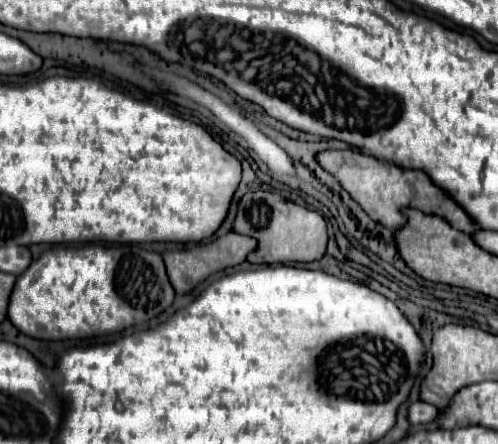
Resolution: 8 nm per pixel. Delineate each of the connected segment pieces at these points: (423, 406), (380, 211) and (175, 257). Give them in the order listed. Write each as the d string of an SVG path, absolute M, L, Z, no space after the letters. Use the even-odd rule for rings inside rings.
M418 401L418 403L410 405L408 417L410 417L410 423L412 423L412 425L432 423L432 421L438 417L438 407L434 407L434 405L430 405L430 403L424 403L424 401Z
M326 149L326 151L316 153L314 157L324 171L328 171L332 177L336 177L336 181L342 185L342 189L350 193L350 197L370 215L370 219L374 219L376 223L380 223L388 229L398 227L398 203L420 209L422 213L428 213L428 215L438 215L438 217L446 219L452 227L456 227L464 233L472 233L474 229L478 229L478 225L464 213L464 209L456 201L452 201L442 189L434 187L432 183L412 185L410 171L398 169L390 163L380 163L374 157L364 155L360 151L352 151L352 149ZM380 165L384 167L382 173L380 173Z
M228 233L220 239L214 239L210 243L202 243L202 245L194 245L194 247L188 247L188 249L180 249L180 251L168 251L164 255L164 263L166 263L166 269L168 269L168 277L176 289L176 293L190 293L198 283L202 283L204 279L208 279L212 273L218 273L226 267L234 267L234 265L240 265L246 261L248 253L254 251L256 247L256 239L250 239L246 235L238 235L238 233Z

